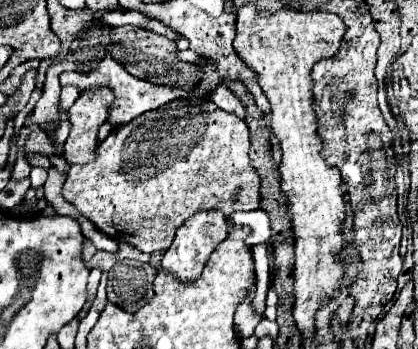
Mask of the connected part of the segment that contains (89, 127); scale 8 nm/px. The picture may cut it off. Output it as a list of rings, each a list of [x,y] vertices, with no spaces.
[[[90,87],[76,103],[68,109],[68,117],[72,121],[72,131],[64,145],[64,159],[68,163],[90,163],[94,159],[94,149],[98,147],[96,135],[98,127],[108,117],[108,107],[112,105],[114,95],[106,87]]]

